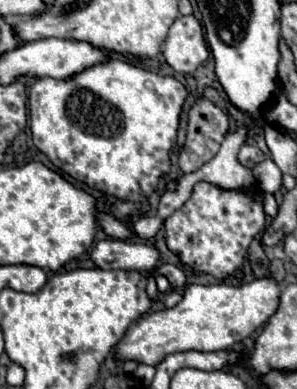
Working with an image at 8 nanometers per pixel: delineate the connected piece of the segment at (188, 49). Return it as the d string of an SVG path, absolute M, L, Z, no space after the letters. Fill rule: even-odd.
M179 16L163 42L163 56L175 72L193 72L209 59L203 28L195 16Z

